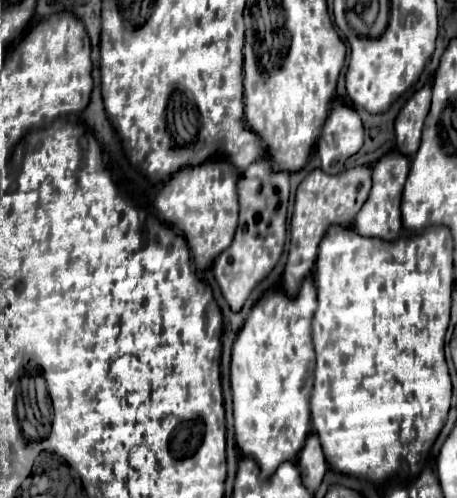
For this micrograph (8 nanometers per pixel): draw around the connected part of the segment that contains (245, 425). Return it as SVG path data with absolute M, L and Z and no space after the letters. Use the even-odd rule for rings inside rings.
M305 279L295 299L289 299L283 291L265 293L249 313L247 323L239 331L231 357L231 391L233 391L233 415L235 415L235 441L245 457L259 463L261 475L271 477L275 469L285 461L295 461L303 449L305 439L311 433L309 421L309 393L313 385L313 339L311 319L317 309L317 293L313 279Z

